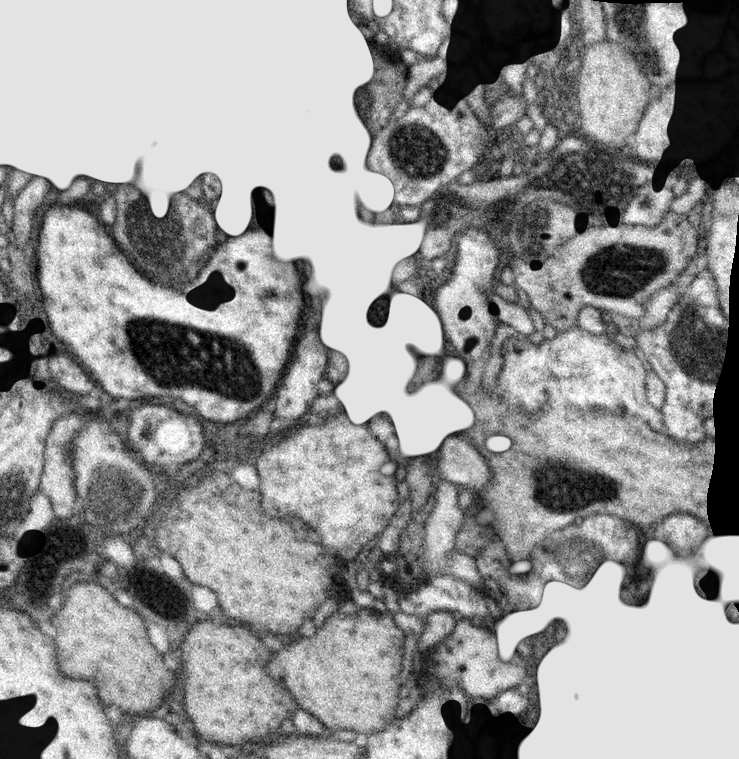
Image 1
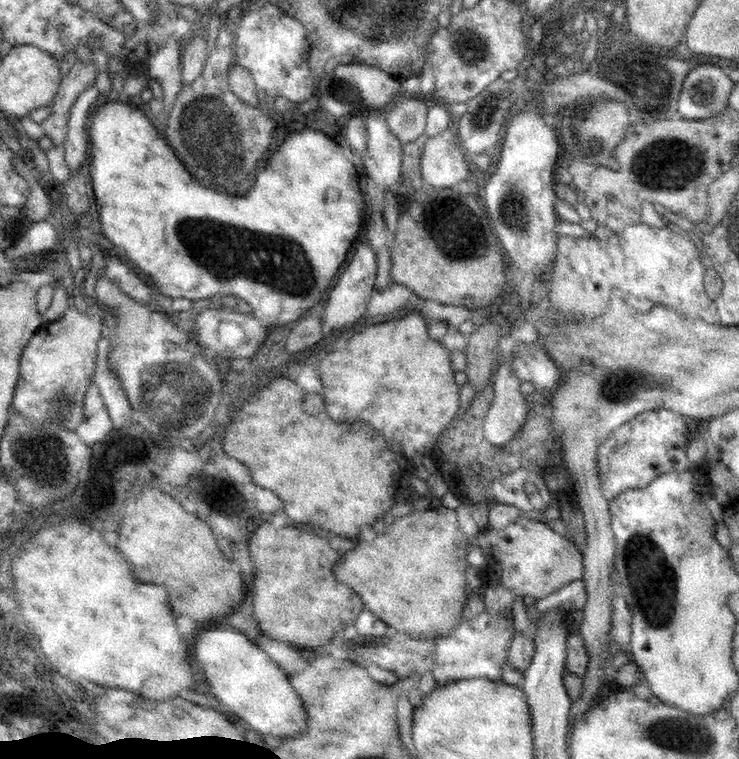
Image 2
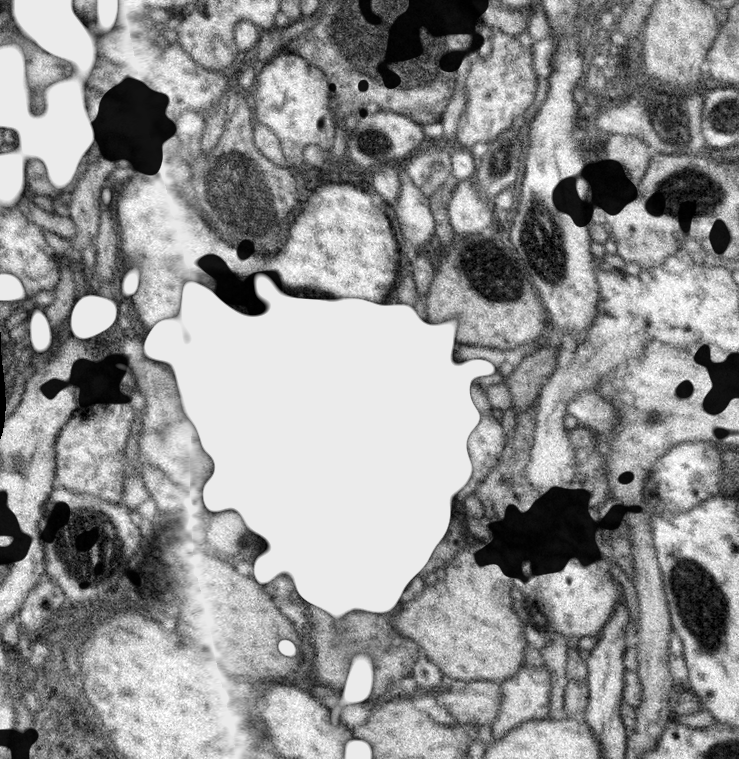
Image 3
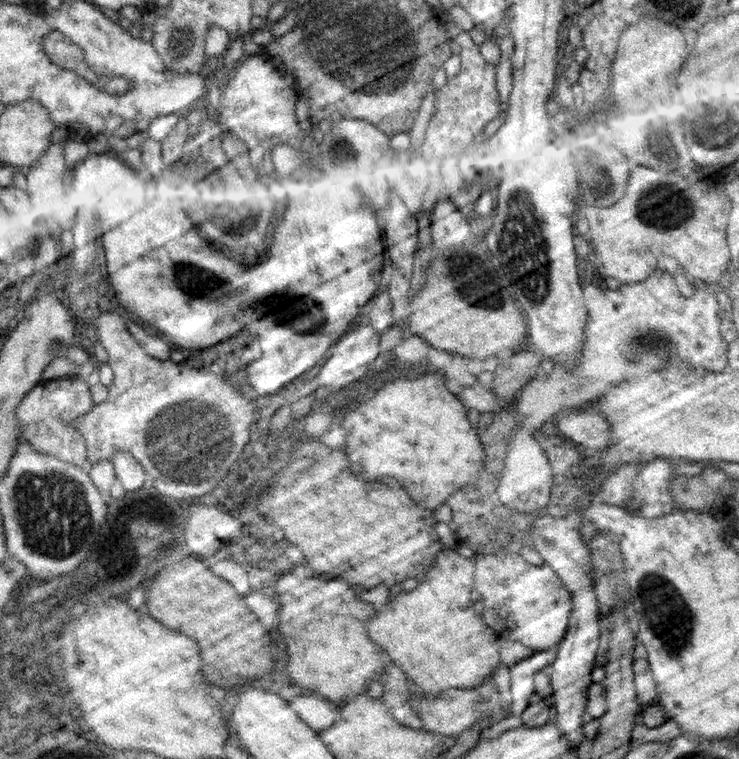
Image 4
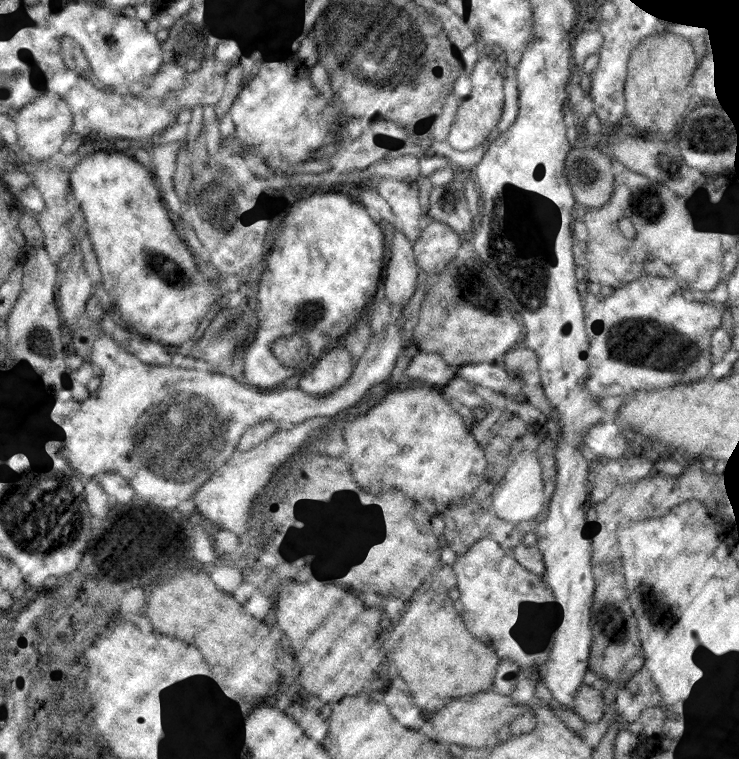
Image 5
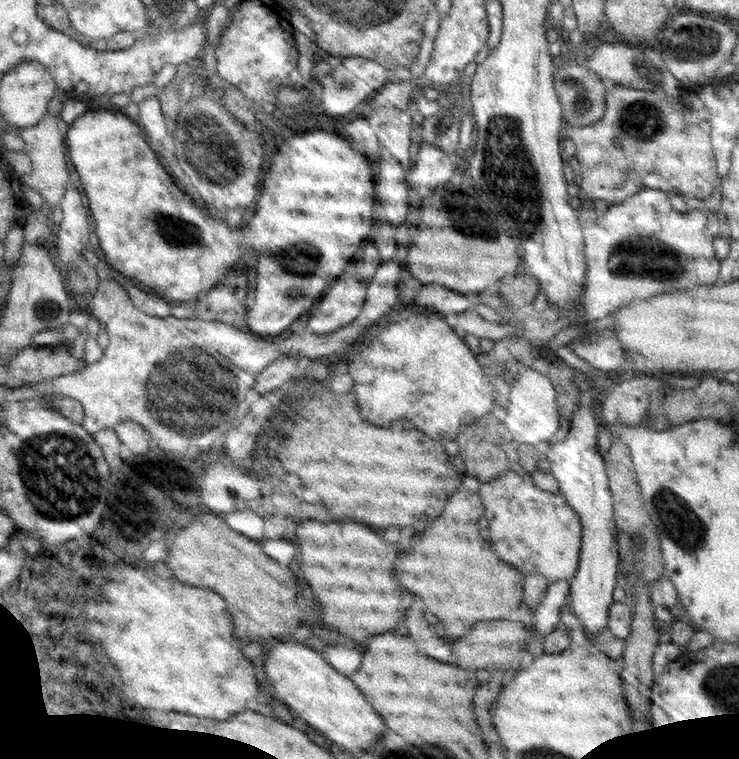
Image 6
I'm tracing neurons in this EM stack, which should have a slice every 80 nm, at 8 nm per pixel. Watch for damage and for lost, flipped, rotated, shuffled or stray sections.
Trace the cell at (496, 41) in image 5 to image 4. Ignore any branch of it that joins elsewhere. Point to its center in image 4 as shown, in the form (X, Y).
(485, 5)

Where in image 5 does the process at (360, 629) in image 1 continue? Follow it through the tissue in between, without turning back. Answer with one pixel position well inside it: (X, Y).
(438, 658)

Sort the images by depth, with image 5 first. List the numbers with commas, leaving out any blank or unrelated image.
5, 6, 4, 3, 2, 1

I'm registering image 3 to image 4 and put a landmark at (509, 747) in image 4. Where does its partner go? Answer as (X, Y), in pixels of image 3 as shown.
(548, 740)

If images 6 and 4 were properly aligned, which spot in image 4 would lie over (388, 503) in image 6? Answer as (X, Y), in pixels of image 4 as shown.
(377, 565)

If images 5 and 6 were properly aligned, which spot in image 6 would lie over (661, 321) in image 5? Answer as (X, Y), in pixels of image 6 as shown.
(661, 234)

